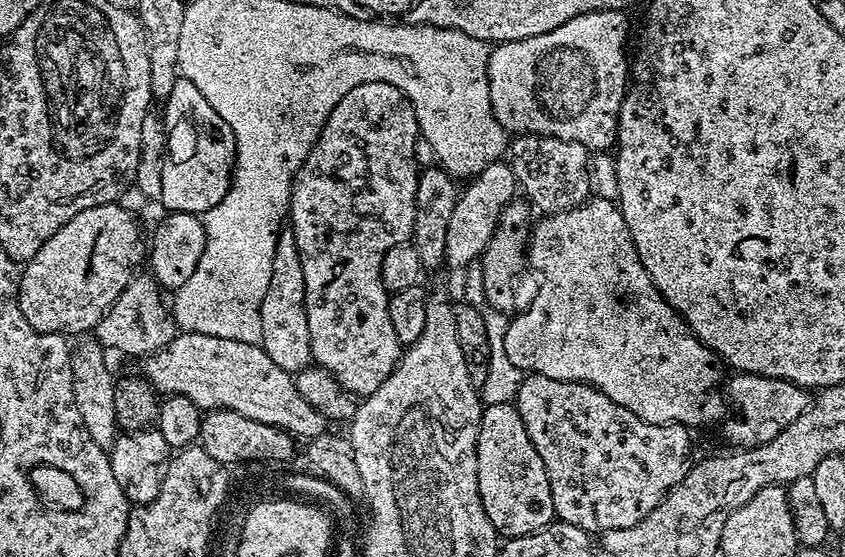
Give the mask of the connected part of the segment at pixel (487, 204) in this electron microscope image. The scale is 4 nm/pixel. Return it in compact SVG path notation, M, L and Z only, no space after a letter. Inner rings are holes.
M497 162L488 164L471 177L468 189L463 189L462 194L457 195L456 205L454 206L453 217L450 218L449 225L446 231L446 244L445 244L445 261L447 267L457 268L463 270L470 264L475 264L479 261L480 257L484 255L484 251L488 248L490 238L496 229L496 222L500 217L500 212L503 210L505 204L509 203L517 195L518 185L516 183L516 175L512 172L512 165L508 162Z

